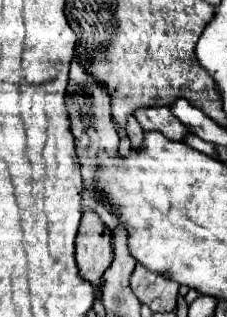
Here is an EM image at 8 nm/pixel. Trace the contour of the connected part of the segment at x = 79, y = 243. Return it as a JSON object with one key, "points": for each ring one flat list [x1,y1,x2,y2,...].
{"points":[[84,210,80,220,80,230,76,236,76,264,80,276,92,284,98,284,100,276,112,264,112,232,94,214]]}

